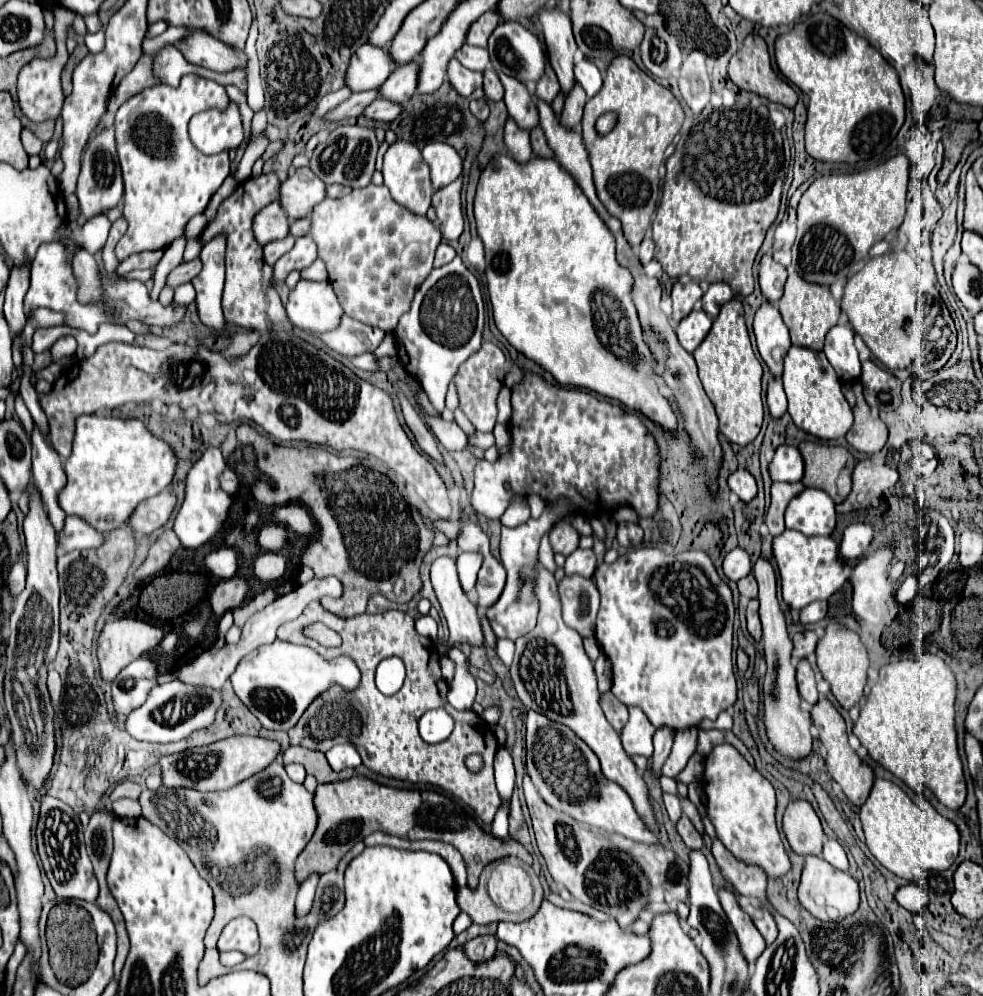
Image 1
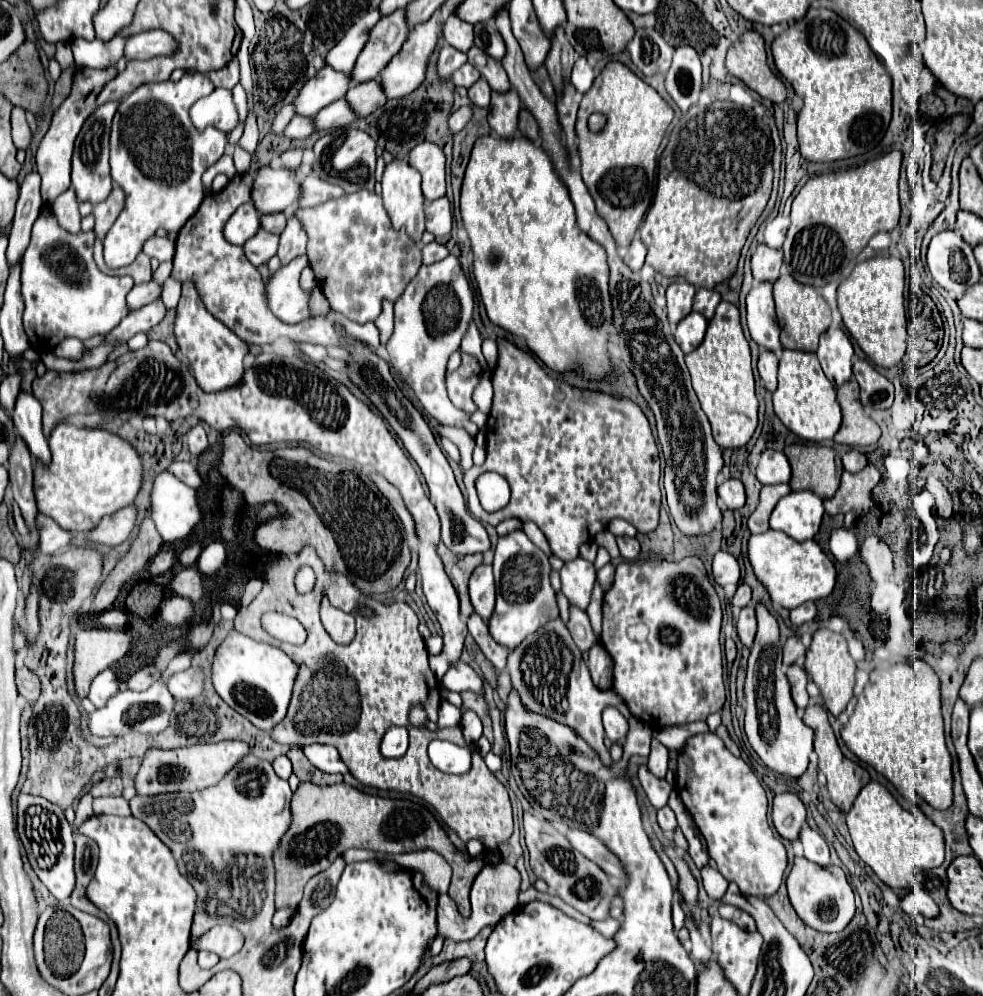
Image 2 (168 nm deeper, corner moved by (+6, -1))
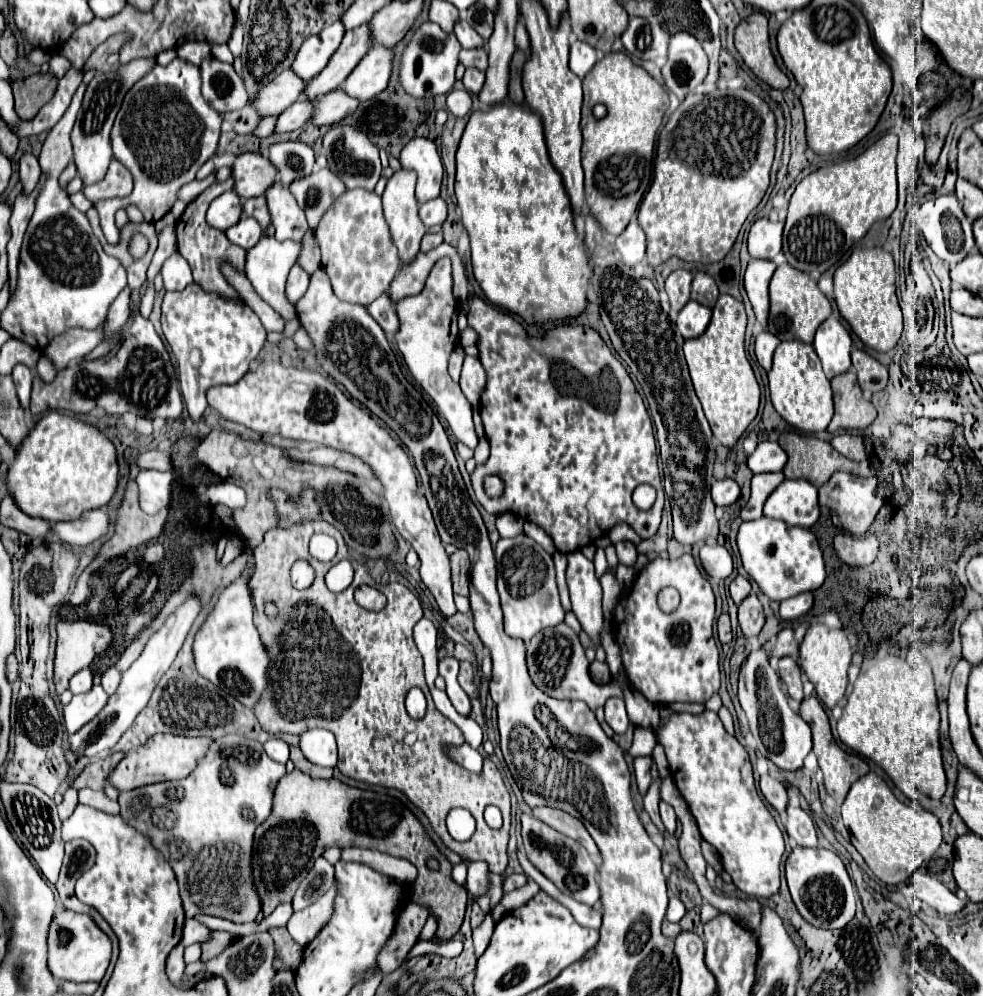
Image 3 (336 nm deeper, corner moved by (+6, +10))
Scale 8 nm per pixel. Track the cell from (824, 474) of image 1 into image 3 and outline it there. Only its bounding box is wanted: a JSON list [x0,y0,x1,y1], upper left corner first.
[779,433,833,487]

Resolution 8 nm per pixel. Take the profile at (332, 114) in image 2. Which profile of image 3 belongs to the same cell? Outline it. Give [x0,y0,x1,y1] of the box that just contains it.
[275,101,317,133]

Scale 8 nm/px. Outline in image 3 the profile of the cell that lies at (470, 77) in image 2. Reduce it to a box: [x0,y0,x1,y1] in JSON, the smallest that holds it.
[459,47,487,71]

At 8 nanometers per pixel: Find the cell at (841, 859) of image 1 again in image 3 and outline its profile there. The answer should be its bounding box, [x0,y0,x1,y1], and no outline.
[785,805,817,847]

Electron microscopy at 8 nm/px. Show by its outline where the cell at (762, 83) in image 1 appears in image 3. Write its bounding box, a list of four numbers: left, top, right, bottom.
[735,11,789,89]

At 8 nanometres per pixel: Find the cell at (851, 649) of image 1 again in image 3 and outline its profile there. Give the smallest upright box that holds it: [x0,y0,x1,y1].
[799,625,853,709]

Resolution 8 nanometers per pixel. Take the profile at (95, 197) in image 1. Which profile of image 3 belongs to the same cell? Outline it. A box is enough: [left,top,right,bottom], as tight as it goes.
[71,59,155,185]

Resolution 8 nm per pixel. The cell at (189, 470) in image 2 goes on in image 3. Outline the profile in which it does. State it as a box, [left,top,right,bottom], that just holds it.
[135,451,173,471]

